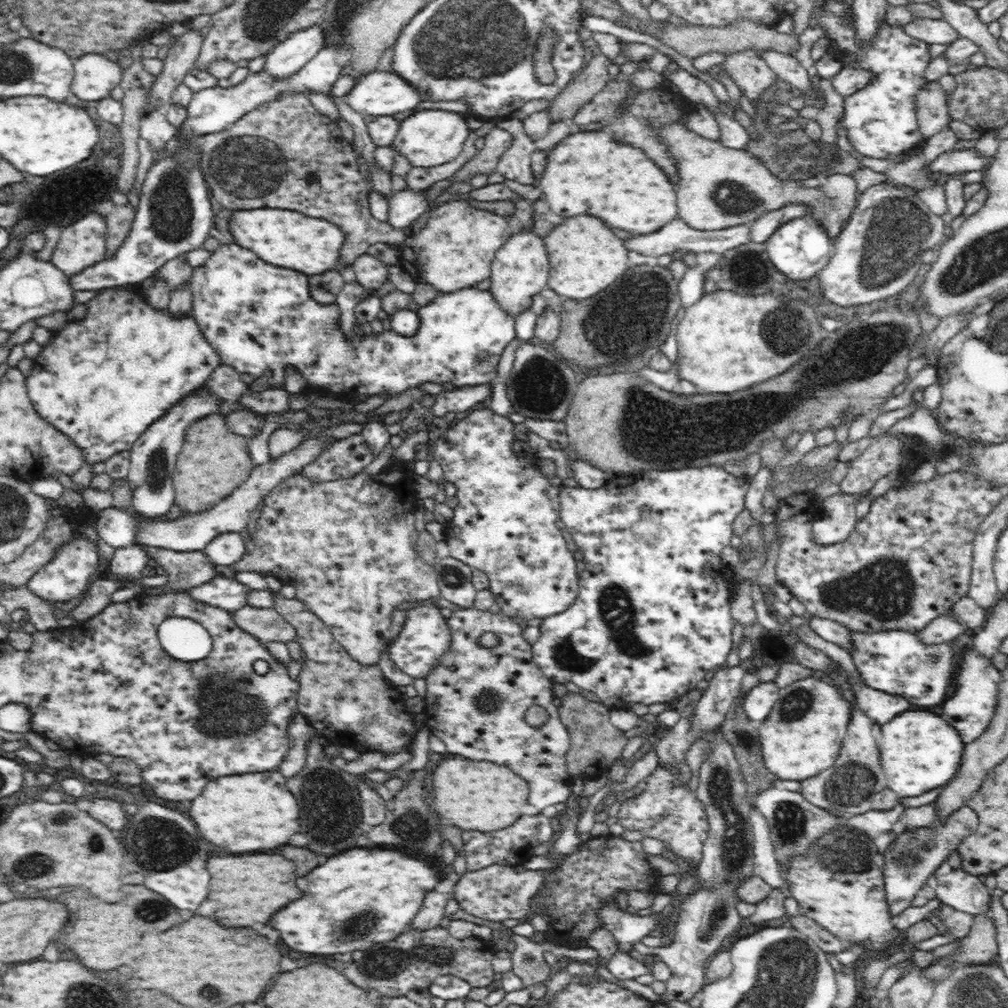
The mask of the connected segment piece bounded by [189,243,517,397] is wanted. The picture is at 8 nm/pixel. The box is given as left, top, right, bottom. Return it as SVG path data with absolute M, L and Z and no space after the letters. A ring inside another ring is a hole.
M236 243L220 245L210 256L209 260L204 266L194 267L191 279L189 280L191 288L193 303L191 308L191 315L196 319L198 326L201 327L202 334L209 343L218 351L221 355L221 364L227 364L233 366L238 372L242 374L250 374L252 378L260 378L264 372L270 374L268 376L269 386L274 386L276 389L284 385L284 378L286 378L286 368L294 368L296 372L300 372L306 379L306 388L319 389L324 392L337 396L342 392L348 392L348 390L354 390L354 394L360 396L371 397L374 394L400 394L408 388L416 388L424 382L436 382L445 386L445 383L451 382L454 387L460 386L480 386L482 383L492 382L492 379L496 378L496 370L498 370L498 360L504 352L504 348L516 338L515 333L515 317L512 314L508 314L505 310L501 309L500 302L493 297L493 293L490 290L479 290L474 287L457 290L452 293L442 293L438 298L434 298L432 302L428 303L428 306L423 306L418 309L419 315L419 327L418 330L412 336L402 336L397 332L391 330L384 330L381 334L372 333L371 336L358 336L357 341L346 341L348 336L344 335L342 329L340 329L340 309L336 303L320 303L316 302L312 294L309 291L309 277L297 270L286 270L286 268L278 266L270 266L266 262L262 262L252 250L246 250L242 246L238 246Z

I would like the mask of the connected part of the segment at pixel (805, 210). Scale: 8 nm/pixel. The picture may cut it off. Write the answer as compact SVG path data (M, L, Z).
M788 204L778 210L770 210L750 224L750 240L765 243L777 228L795 218L806 217L806 214L809 214L809 208L805 204Z

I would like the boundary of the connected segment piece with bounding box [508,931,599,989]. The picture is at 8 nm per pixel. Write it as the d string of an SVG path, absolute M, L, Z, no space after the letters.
M508 932L515 948L513 956L513 974L516 974L524 983L524 987L533 988L546 984L556 971L556 967L549 966L545 962L545 952L551 952L555 957L566 957L570 961L587 963L599 957L595 949L586 947L586 950L574 950L563 946L558 946L554 942L534 942L530 938L524 938Z

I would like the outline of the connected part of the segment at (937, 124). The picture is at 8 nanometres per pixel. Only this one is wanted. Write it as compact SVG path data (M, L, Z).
M930 81L918 89L915 96L917 124L926 140L932 138L934 134L940 132L944 127L949 127L950 117L948 117L948 103L944 89L938 81Z

